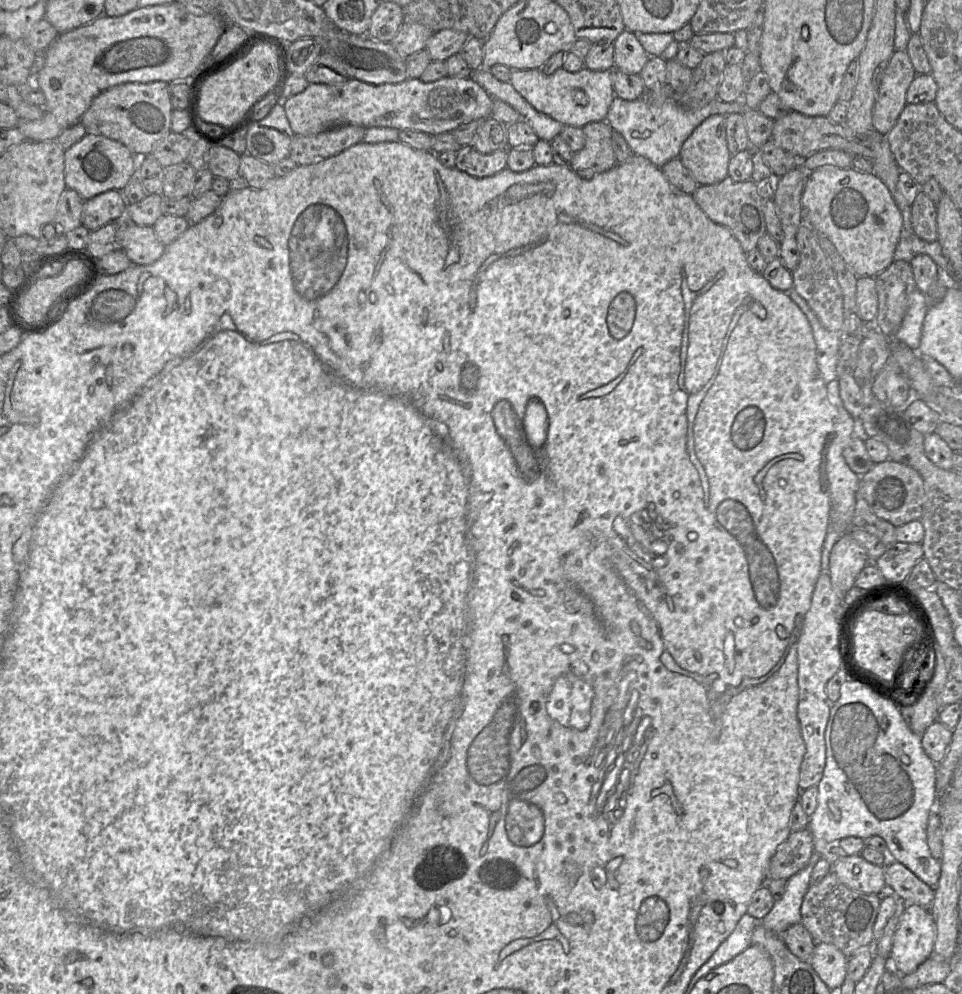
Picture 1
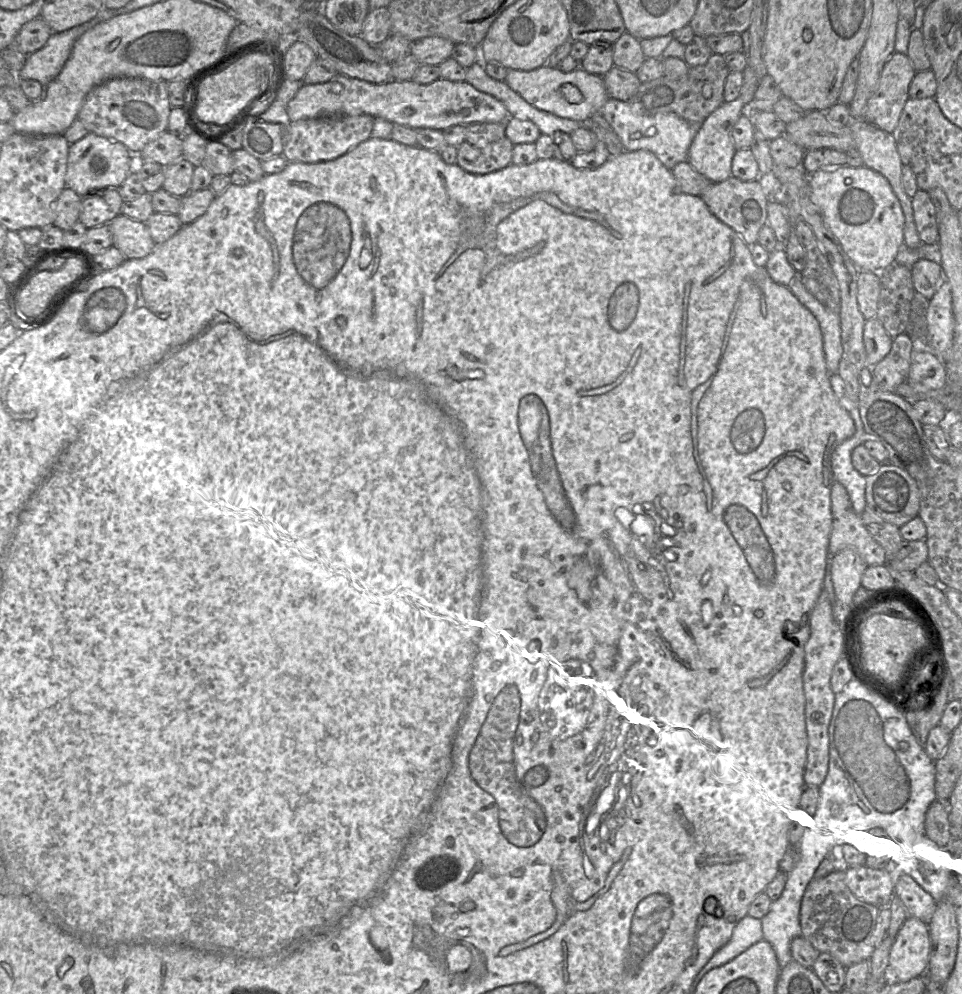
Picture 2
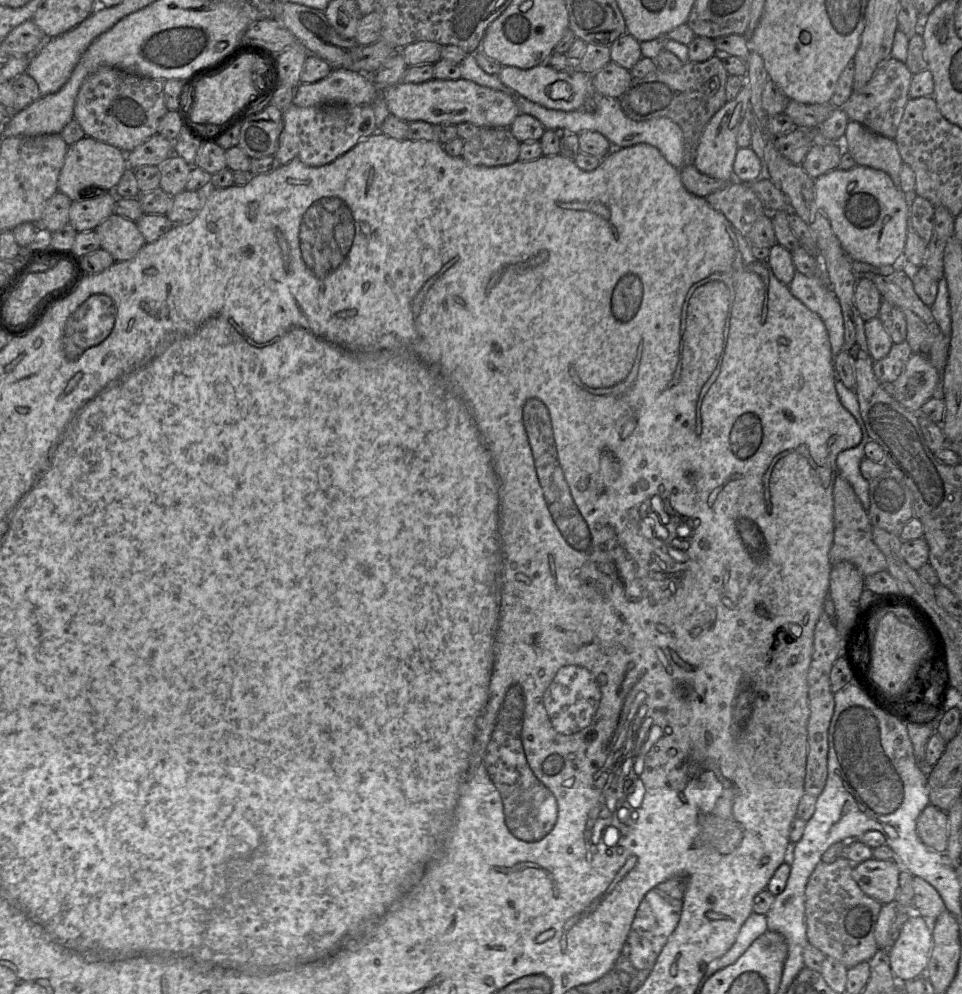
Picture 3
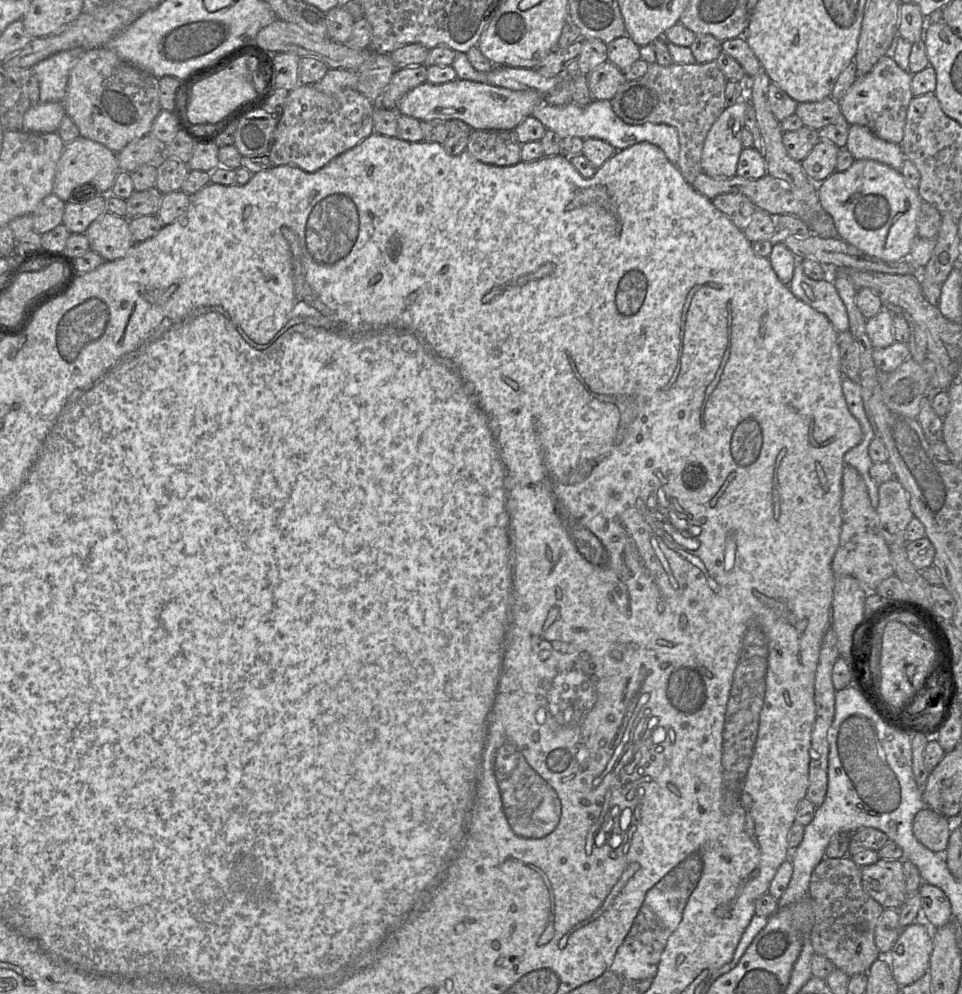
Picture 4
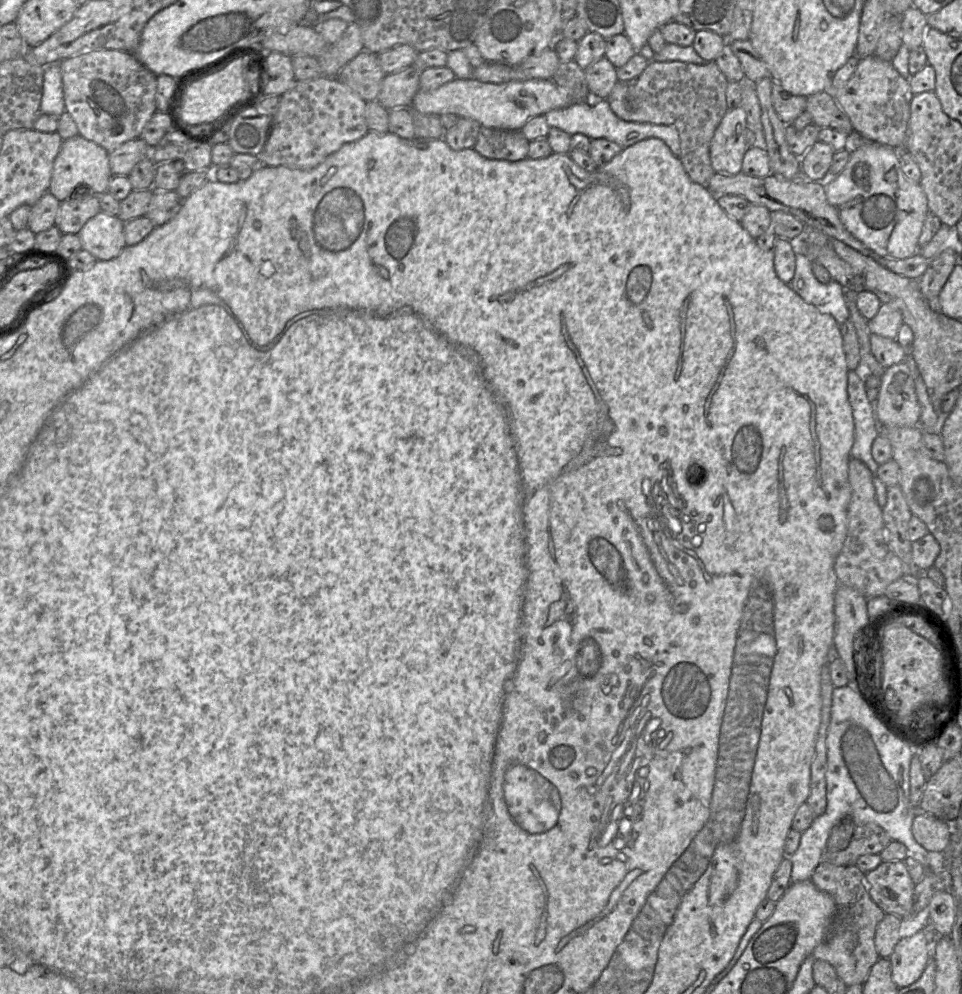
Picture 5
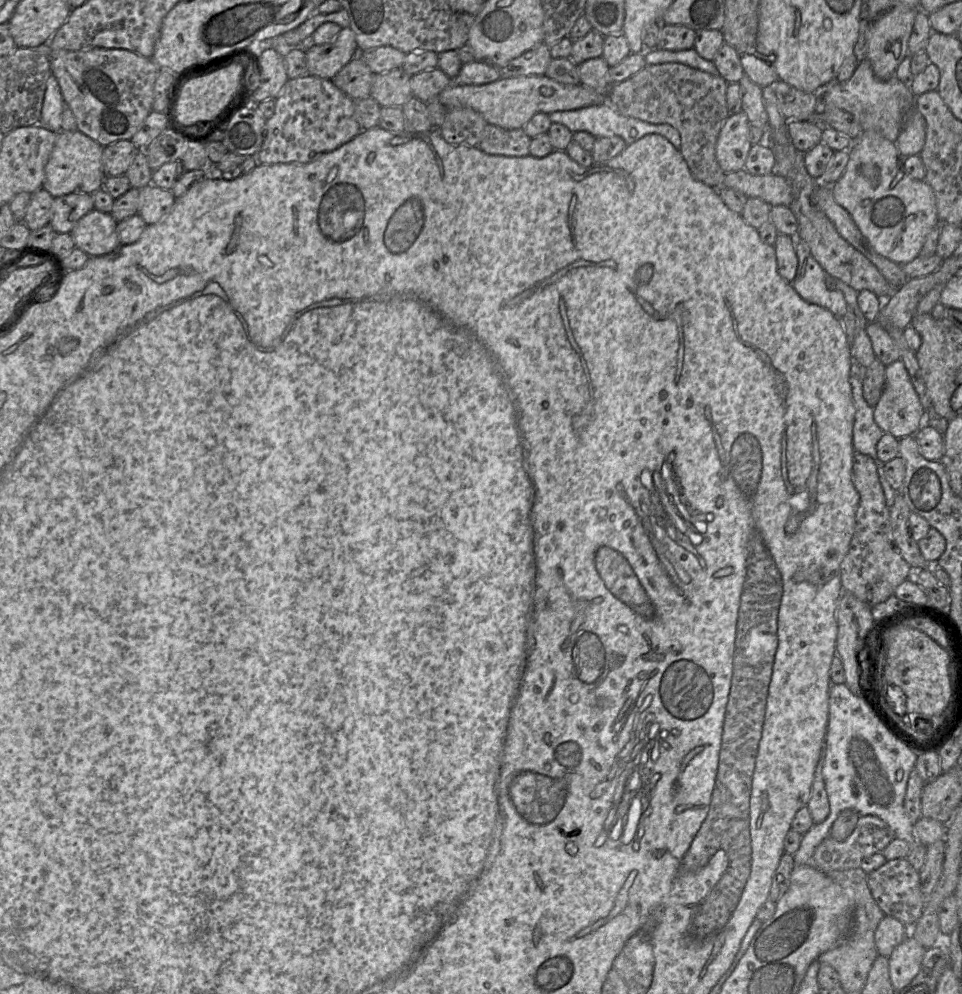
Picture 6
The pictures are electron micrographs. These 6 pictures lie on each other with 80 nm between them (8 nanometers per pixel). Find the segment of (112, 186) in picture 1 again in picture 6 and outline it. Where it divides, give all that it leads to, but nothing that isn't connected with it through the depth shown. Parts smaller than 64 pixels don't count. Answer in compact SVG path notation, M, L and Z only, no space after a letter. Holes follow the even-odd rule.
M79 130L59 131L45 167L43 188L53 197L72 192L93 194L103 188L106 178L102 155L104 147Z

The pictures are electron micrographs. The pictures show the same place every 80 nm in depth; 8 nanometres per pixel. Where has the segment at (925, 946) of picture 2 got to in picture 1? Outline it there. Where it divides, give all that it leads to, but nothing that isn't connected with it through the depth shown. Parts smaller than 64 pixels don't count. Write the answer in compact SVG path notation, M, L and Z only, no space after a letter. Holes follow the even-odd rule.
M907 905L896 928L890 958L894 961L894 969L901 975L909 975L920 964L934 955L936 927L930 908L918 905Z

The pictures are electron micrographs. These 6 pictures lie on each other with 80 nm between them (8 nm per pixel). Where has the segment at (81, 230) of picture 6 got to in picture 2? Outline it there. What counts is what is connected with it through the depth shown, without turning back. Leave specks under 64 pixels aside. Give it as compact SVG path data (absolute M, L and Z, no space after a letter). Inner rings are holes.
M120 213L109 225L113 235L113 246L116 246L126 259L146 257L156 245L145 222Z

